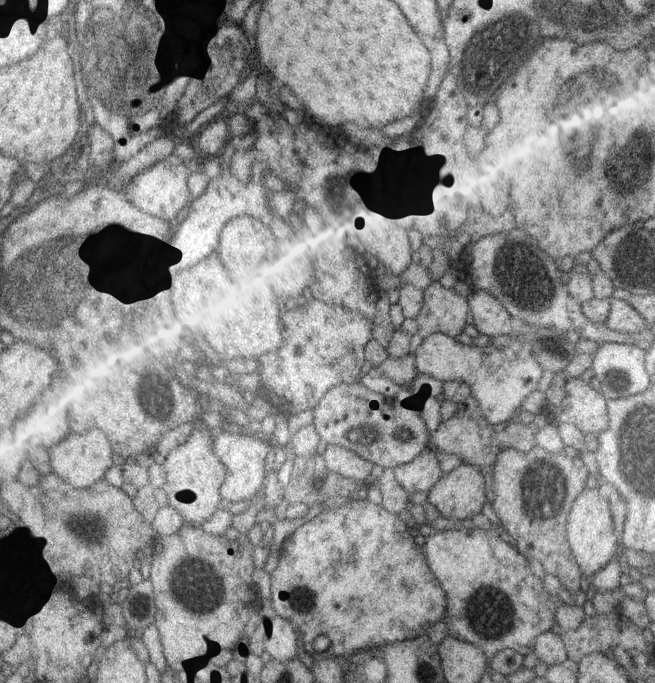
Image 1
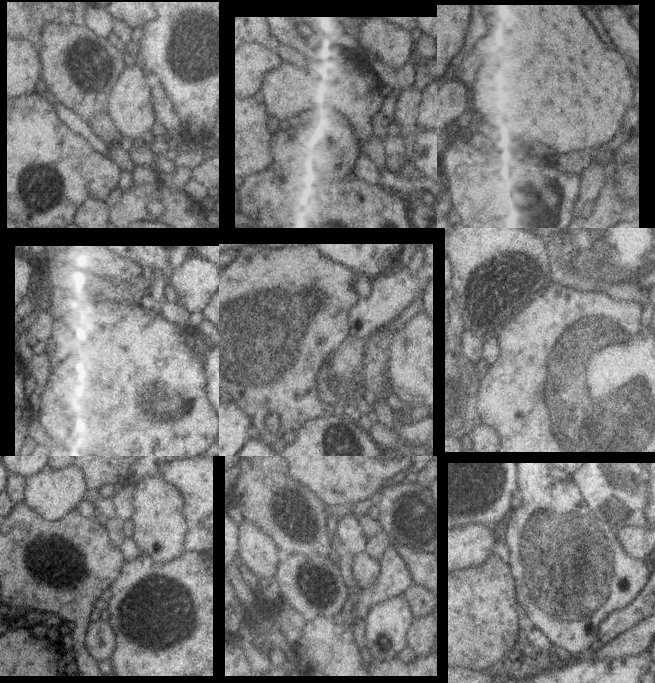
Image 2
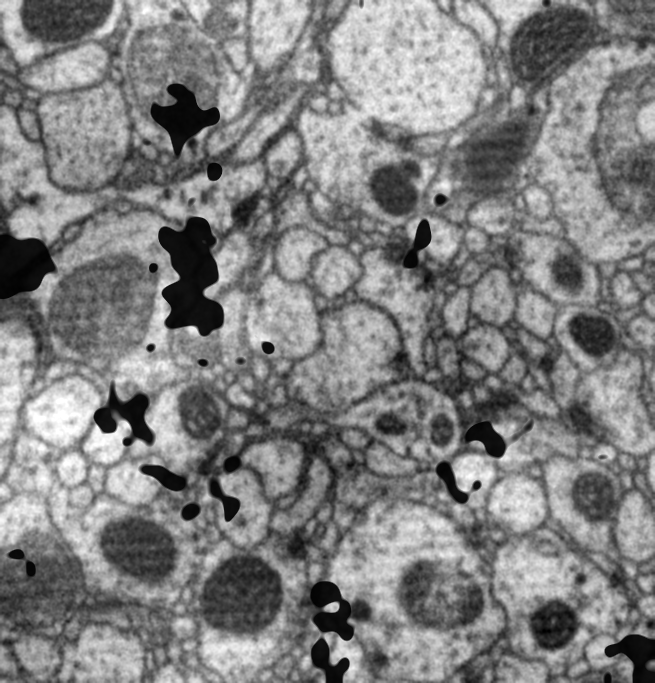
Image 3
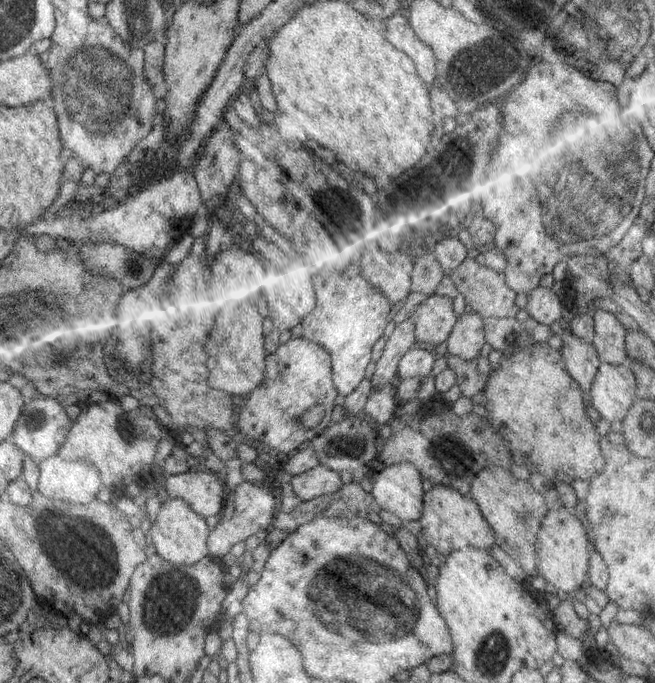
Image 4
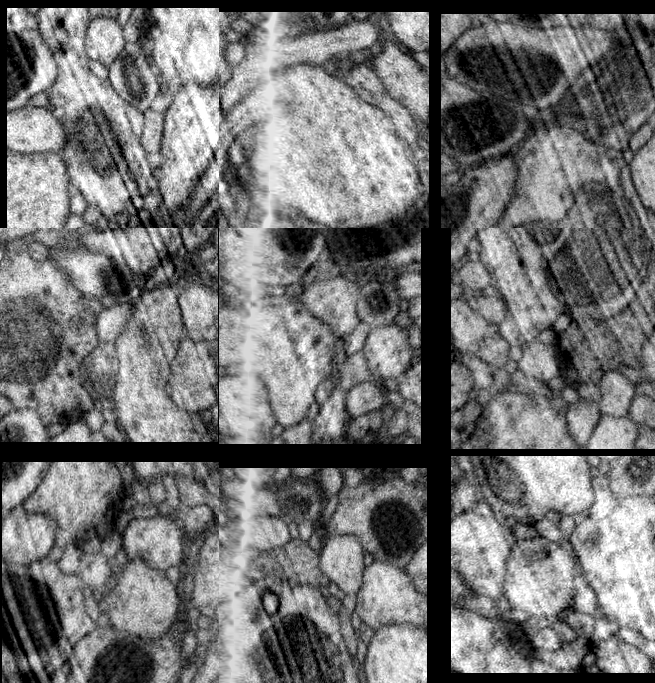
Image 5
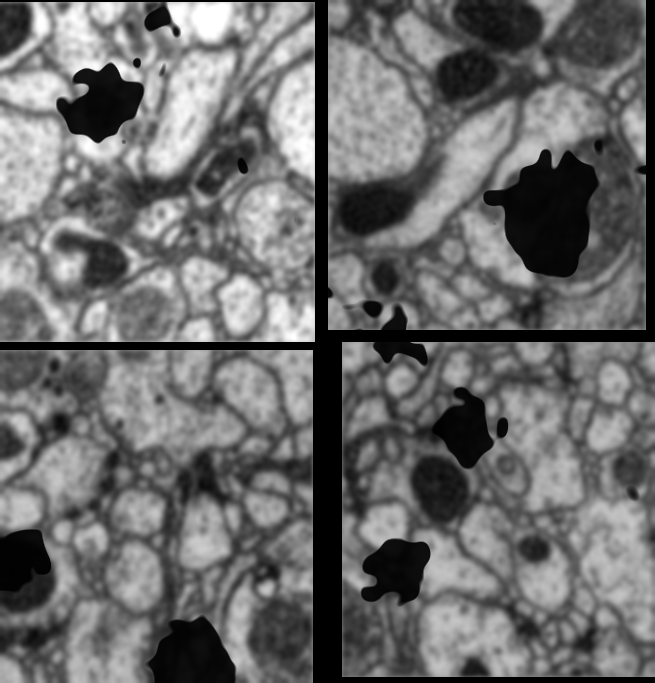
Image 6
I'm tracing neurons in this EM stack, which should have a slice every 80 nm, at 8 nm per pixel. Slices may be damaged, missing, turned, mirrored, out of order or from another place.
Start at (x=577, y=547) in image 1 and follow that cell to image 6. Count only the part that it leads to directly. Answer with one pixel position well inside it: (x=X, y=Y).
(x=543, y=574)

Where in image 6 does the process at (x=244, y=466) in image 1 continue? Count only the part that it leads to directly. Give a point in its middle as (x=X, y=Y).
(x=135, y=513)

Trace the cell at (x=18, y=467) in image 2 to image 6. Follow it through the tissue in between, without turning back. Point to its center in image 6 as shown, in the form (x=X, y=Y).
(x=8, y=445)

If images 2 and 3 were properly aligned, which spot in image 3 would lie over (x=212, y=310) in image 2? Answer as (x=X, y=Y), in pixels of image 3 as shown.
(x=491, y=503)

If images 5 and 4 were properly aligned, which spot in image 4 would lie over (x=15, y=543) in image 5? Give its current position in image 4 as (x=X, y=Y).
(x=58, y=484)

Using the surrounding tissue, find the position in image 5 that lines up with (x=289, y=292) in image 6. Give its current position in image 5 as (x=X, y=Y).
(x=270, y=306)

